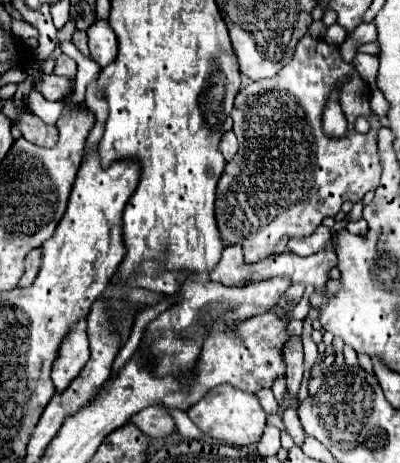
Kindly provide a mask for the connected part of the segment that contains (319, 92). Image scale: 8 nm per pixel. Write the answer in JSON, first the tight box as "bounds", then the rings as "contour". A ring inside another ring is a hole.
{"bounds":[215,34,381,264],"contour":[[[305,34],[301,44],[297,44],[293,60],[273,78],[251,82],[243,90],[239,90],[235,98],[233,116],[233,132],[239,140],[239,150],[225,164],[221,180],[217,182],[217,198],[215,198],[215,220],[225,246],[237,244],[243,248],[245,262],[255,264],[273,254],[275,244],[283,238],[305,238],[309,236],[323,218],[335,216],[341,210],[343,202],[359,202],[369,190],[375,190],[381,178],[381,158],[377,154],[377,134],[381,122],[377,114],[369,108],[371,90],[359,76],[353,64],[343,62],[339,48],[327,44],[321,38],[313,38]],[[309,50],[315,50],[311,56]],[[339,86],[339,104],[347,118],[347,132],[341,138],[327,136],[323,132],[323,108],[333,90]],[[359,116],[367,116],[371,120],[371,130],[367,134],[359,134],[353,122]]]}

